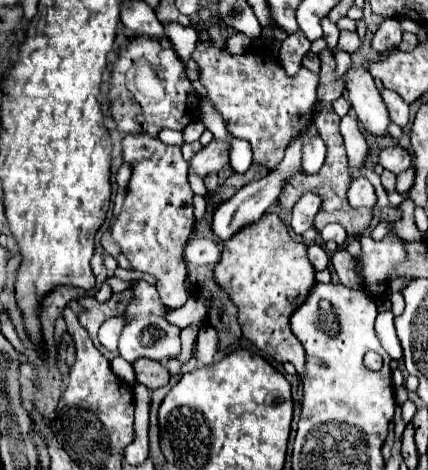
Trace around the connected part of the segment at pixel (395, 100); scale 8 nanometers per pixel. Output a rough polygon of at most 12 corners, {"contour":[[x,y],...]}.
{"contour":[[382,89],[392,123],[408,125],[408,103],[390,89]]}

